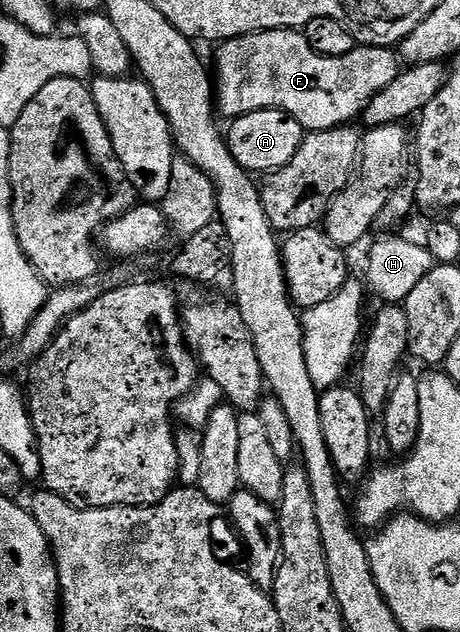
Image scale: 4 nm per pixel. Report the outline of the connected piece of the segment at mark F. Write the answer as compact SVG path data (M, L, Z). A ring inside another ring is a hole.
M295 28L266 30L225 40L216 52L214 100L228 118L280 108L308 132L339 128L361 115L369 102L402 71L392 48L357 46L342 58L318 54Z

